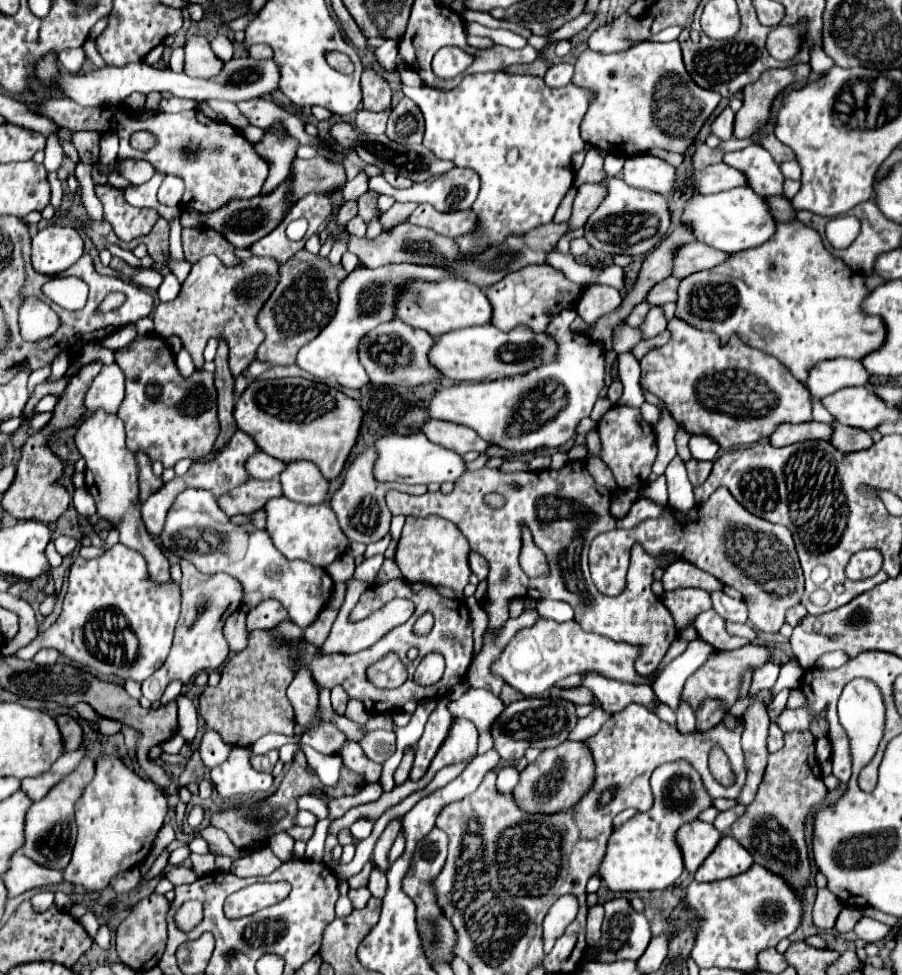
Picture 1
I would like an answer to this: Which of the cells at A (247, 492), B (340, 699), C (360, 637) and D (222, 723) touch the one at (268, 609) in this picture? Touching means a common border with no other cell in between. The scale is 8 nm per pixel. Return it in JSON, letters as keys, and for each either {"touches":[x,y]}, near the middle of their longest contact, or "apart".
{"A":"apart","B":"apart","C":"apart","D":{"touches":[253,630]}}

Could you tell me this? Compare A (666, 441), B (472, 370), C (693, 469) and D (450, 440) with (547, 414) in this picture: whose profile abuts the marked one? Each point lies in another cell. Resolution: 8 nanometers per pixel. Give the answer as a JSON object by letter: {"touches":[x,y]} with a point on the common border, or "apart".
{"A":"apart","B":{"touches":[515,374]},"C":"apart","D":{"touches":[464,426]}}

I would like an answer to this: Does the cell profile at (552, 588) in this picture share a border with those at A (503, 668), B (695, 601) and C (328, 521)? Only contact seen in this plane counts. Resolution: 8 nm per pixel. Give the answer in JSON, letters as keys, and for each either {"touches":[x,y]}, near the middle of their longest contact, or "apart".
{"A":{"touches":[617,641]},"B":{"touches":[669,613]},"C":"apart"}

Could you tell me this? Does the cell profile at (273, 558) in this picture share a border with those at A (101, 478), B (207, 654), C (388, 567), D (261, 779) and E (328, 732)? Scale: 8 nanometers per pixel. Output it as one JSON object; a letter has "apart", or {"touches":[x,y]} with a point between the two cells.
{"A":{"touches":[160,543]},"B":{"touches":[217,573]},"C":"apart","D":"apart","E":"apart"}

